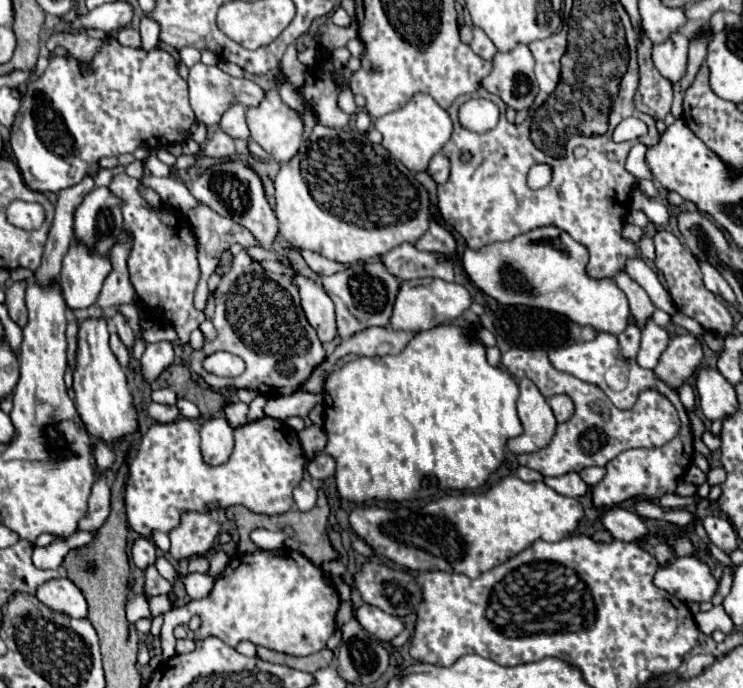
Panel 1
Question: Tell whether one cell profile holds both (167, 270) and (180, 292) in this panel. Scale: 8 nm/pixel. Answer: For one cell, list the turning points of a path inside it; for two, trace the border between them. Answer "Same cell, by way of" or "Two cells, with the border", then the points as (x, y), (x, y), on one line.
Same cell, by way of (173, 284)

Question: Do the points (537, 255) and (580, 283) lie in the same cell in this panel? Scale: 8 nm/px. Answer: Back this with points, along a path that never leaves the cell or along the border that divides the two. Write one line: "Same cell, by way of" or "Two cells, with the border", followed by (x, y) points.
Same cell, by way of (537, 257)

